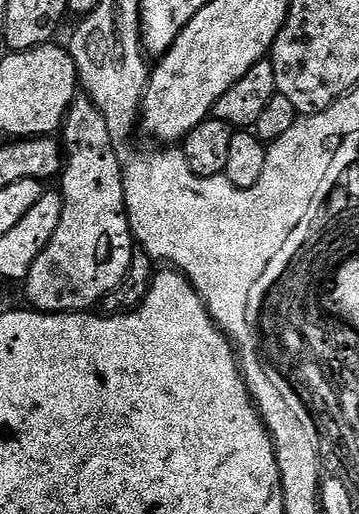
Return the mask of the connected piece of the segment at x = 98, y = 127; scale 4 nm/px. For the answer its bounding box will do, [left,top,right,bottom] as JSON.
[25,96,135,314]

